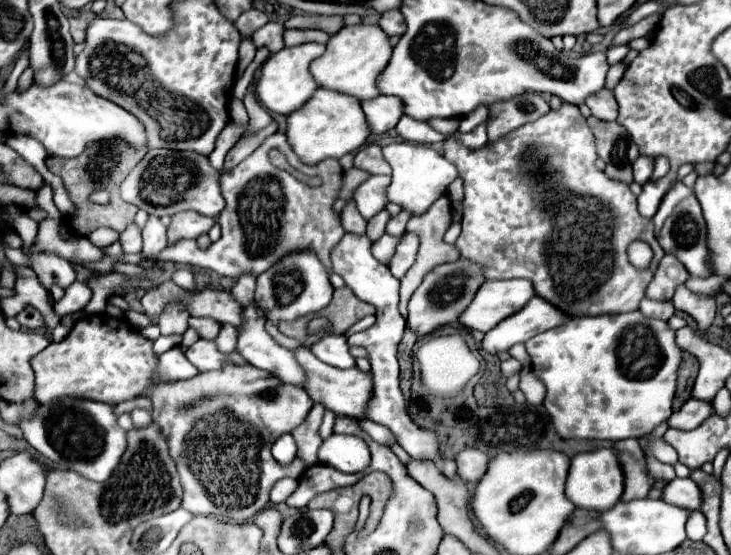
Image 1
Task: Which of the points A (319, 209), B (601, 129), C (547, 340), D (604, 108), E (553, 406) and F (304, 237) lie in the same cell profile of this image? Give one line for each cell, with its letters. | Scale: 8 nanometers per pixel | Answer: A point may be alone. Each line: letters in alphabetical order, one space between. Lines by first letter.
A F
B
C E
D

